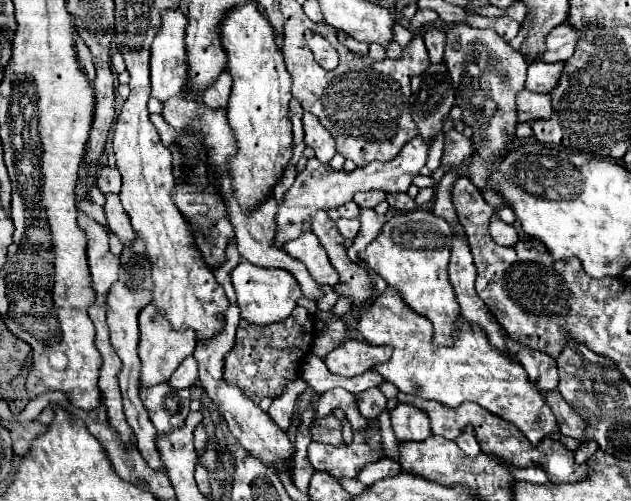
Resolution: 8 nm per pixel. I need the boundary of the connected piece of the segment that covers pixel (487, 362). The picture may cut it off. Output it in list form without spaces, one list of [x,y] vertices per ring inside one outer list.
[[[391,286],[359,310],[357,332],[367,344],[393,348],[391,358],[385,364],[373,366],[373,370],[387,382],[395,384],[399,392],[437,400],[449,408],[457,408],[463,402],[477,402],[491,414],[517,426],[531,444],[559,430],[553,412],[543,402],[539,390],[529,384],[527,372],[521,364],[511,362],[511,358],[503,358],[499,350],[491,350],[491,346],[487,346],[487,338],[483,338],[483,334],[473,326],[471,330],[465,328],[463,321],[454,325],[453,346],[435,348],[431,342],[431,322],[415,314]]]

